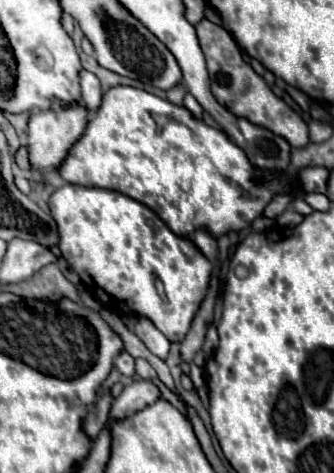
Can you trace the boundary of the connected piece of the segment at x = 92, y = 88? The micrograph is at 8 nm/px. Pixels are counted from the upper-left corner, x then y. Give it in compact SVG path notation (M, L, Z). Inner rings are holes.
M80 71L80 87L82 87L82 101L90 111L90 117L96 113L96 109L100 107L100 99L102 99L102 89L100 89L100 81L96 79L96 75L92 75L90 71Z

